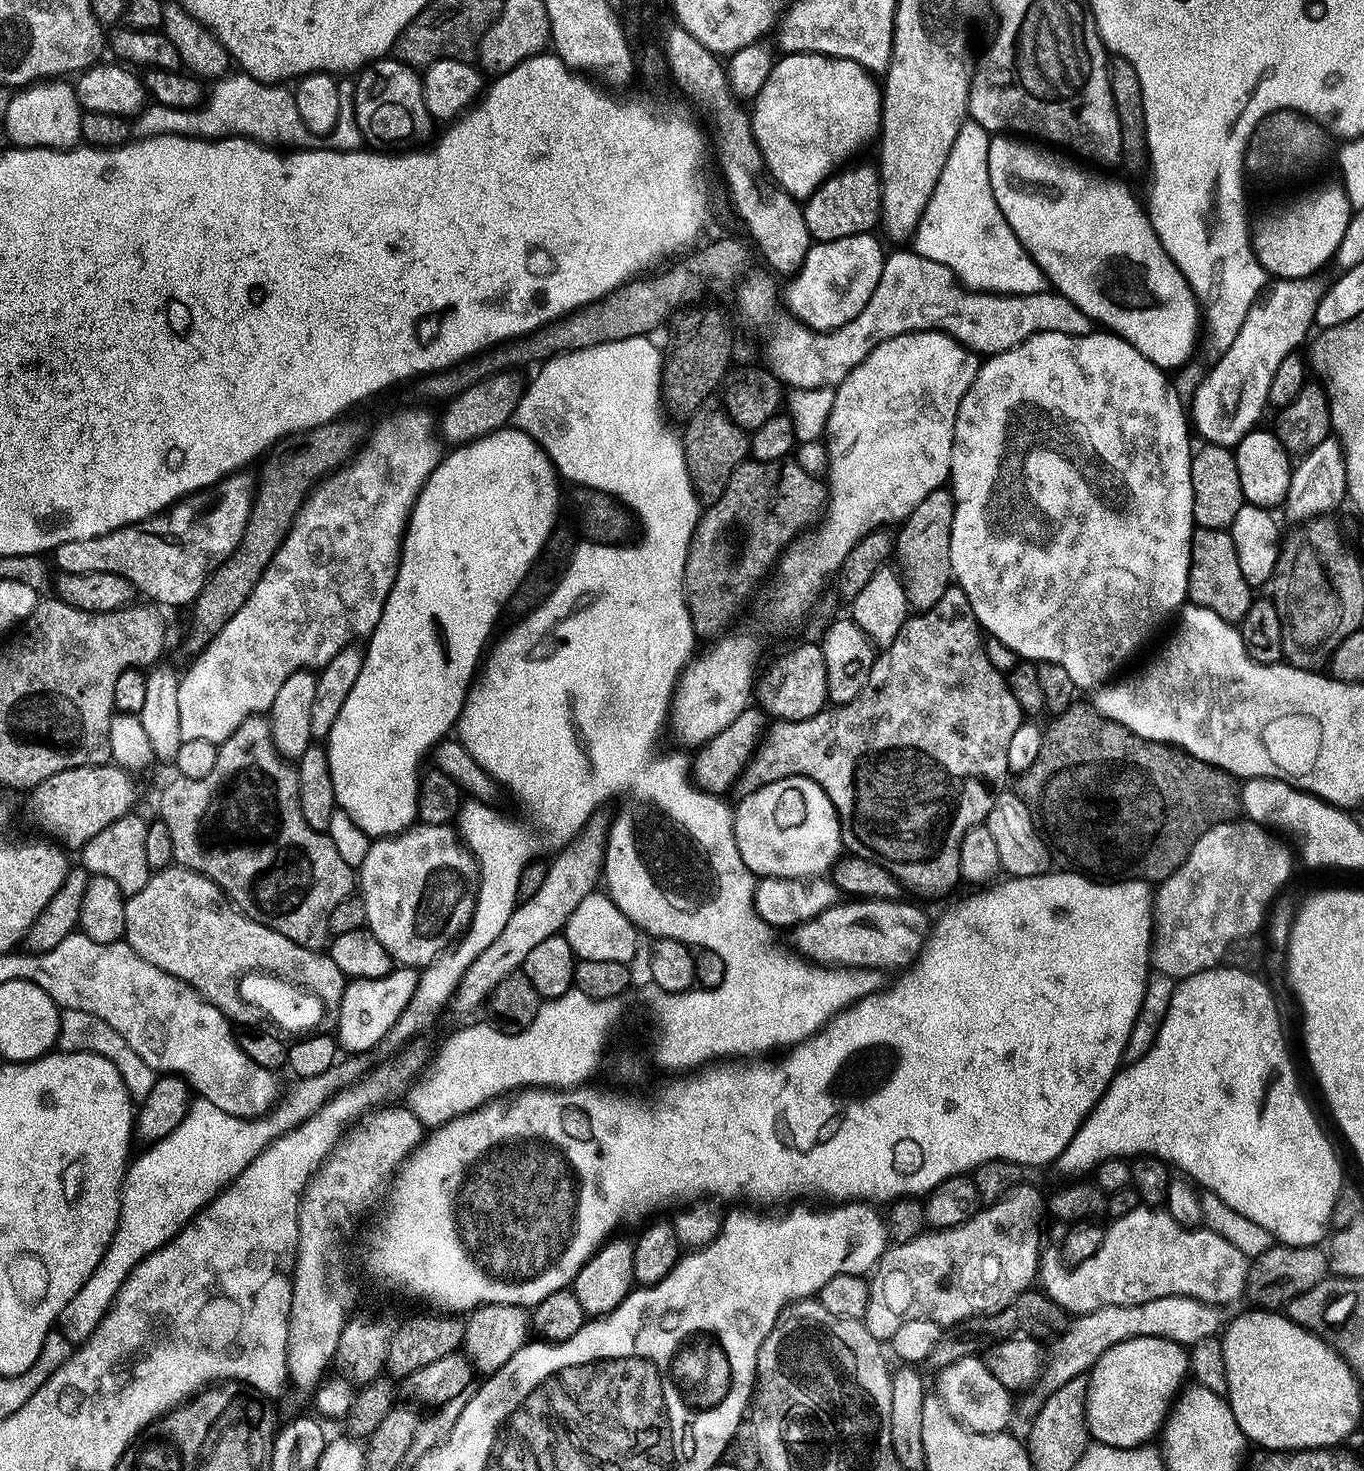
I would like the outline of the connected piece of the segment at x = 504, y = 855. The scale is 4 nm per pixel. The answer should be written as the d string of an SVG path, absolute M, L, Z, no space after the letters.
M471 798L461 803L458 832L468 851L475 856L478 865L478 887L472 920L459 939L445 948L415 977L416 988L406 1002L398 1022L394 1022L388 1032L387 1047L399 1049L415 1041L419 1032L426 1031L439 1018L440 1011L449 1007L457 986L462 982L466 970L470 970L474 958L478 958L478 954L487 950L494 938L498 938L498 934L506 930L506 922L510 922L510 914L516 909L518 897L521 895L518 890L520 875L524 867L537 855L536 840L522 825L507 820L502 813L495 812L494 809L492 804L482 804Z

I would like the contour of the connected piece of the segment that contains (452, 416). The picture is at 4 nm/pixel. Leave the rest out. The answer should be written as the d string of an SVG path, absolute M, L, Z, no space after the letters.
M509 370L488 376L447 401L443 405L444 413L438 416L439 435L445 441L448 439L449 445L463 446L469 440L478 440L482 436L490 435L498 428L505 427L515 414L526 387L525 381L520 381L516 375L515 371Z

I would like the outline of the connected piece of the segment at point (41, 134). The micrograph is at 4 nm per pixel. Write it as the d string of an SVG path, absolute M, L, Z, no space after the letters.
M48 78L43 82L33 82L17 91L6 106L6 114L2 118L4 132L17 148L74 148L81 143L82 109L76 101L76 89L64 78Z

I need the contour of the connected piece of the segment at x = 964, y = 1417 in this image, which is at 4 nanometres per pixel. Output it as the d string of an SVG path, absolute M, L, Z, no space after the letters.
M975 1355L964 1356L958 1362L939 1369L938 1376L940 1381L937 1382L935 1391L957 1424L964 1425L972 1432L1003 1432L1009 1427L1010 1393L1004 1389L1002 1382L998 1382L998 1378L994 1378L994 1374L990 1374L983 1359Z

